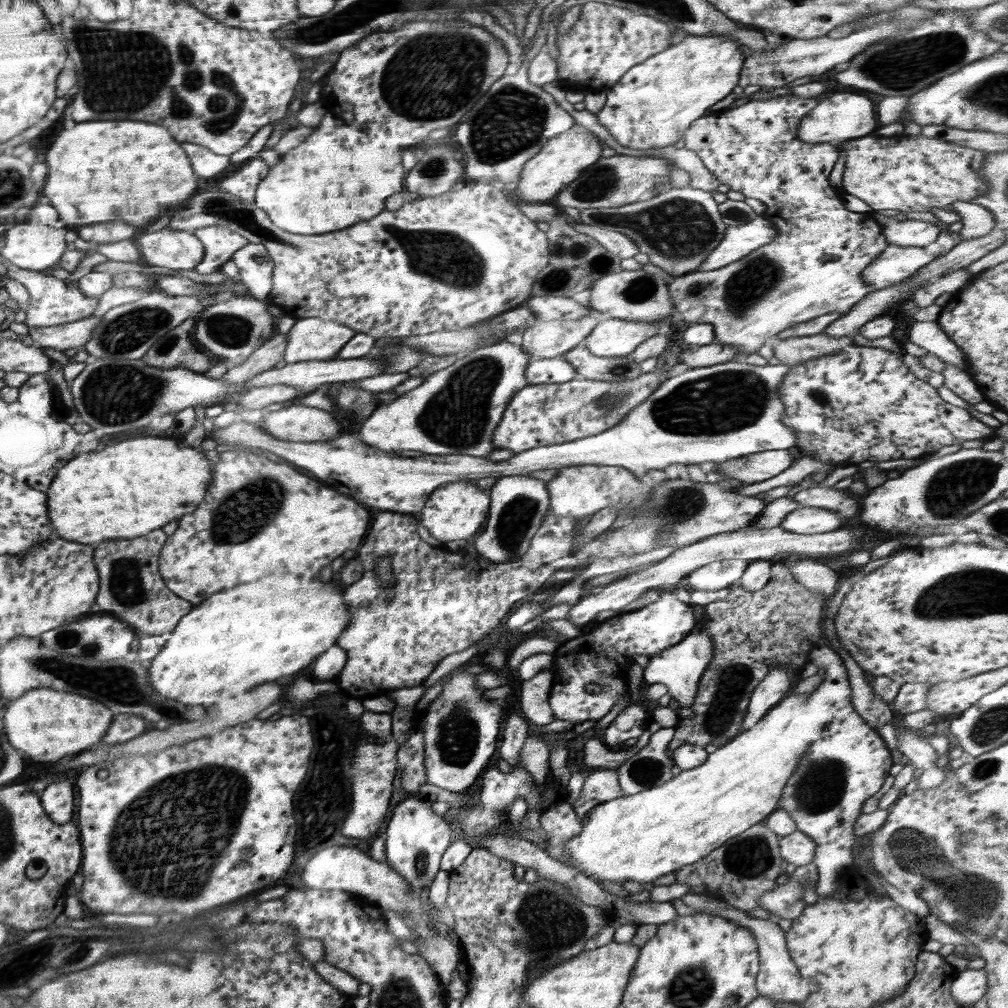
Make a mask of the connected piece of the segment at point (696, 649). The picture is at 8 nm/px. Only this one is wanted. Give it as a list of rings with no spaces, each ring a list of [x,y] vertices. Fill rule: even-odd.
[[[695,629],[678,644],[650,656],[649,665],[643,670],[643,689],[650,684],[662,683],[668,687],[670,696],[679,702],[679,706],[689,708],[703,677],[705,668],[714,654],[714,645],[708,631]]]

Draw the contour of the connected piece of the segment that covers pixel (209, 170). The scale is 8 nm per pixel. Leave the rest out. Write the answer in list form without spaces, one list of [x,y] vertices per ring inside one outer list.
[[[184,142],[182,148],[190,156],[194,174],[202,176],[202,178],[216,176],[218,172],[222,172],[231,162],[231,156],[216,154],[210,149],[199,146],[198,144]]]

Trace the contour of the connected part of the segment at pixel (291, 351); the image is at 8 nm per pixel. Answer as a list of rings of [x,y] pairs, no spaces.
[[[318,317],[297,319],[287,333],[283,354],[286,364],[309,360],[330,360],[357,332],[339,322]]]

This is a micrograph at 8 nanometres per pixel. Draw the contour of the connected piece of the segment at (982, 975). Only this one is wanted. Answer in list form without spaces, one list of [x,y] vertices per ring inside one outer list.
[[[959,968],[957,978],[950,985],[950,996],[962,1006],[974,1005],[983,1000],[988,991],[986,972]]]

